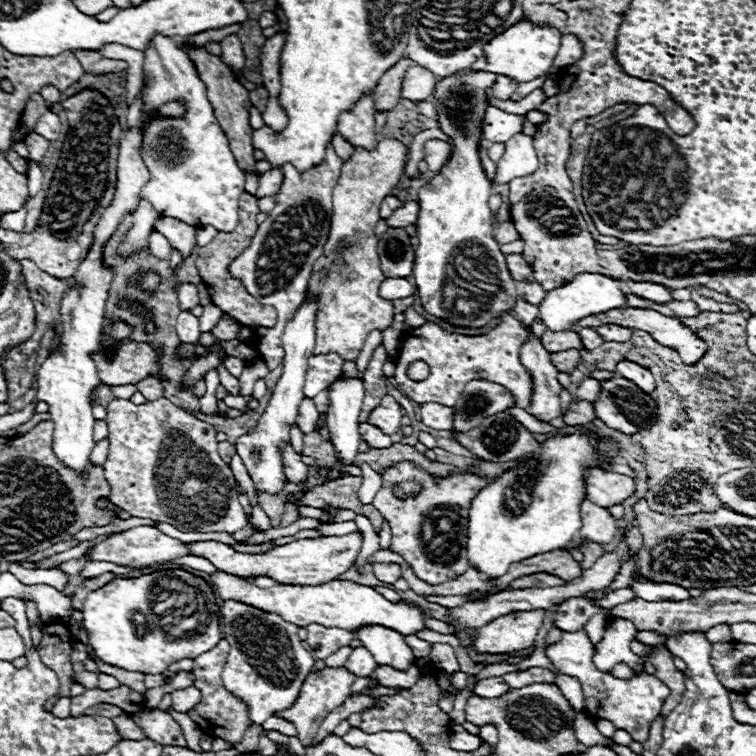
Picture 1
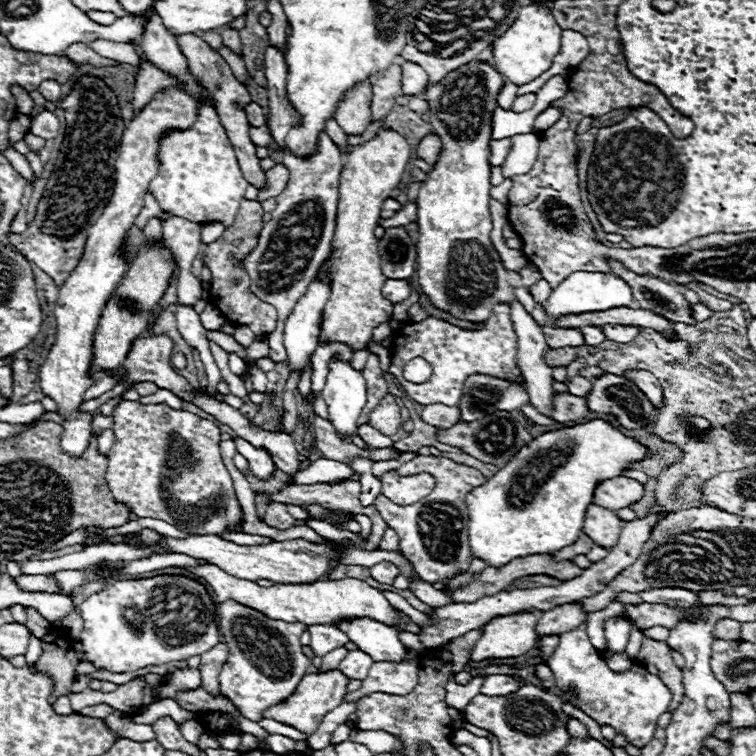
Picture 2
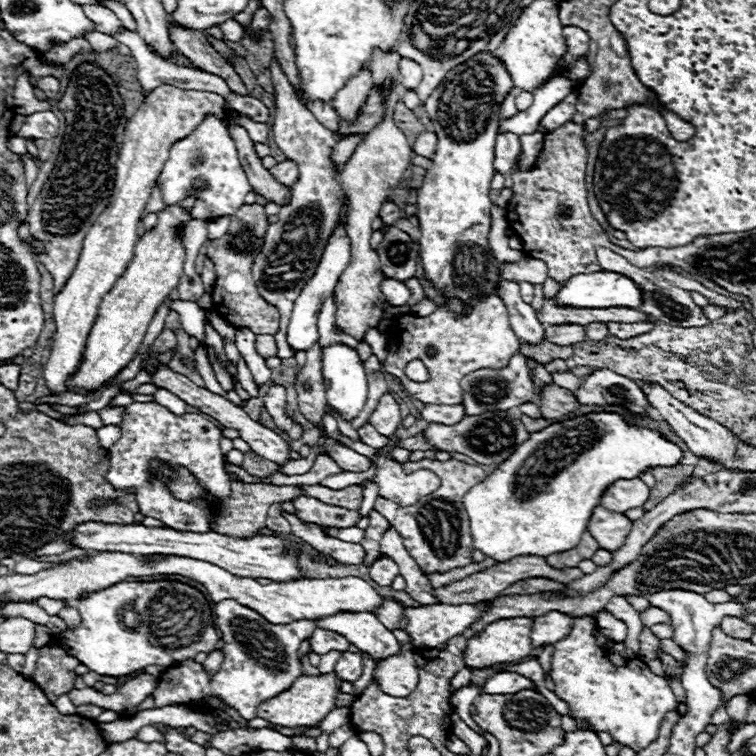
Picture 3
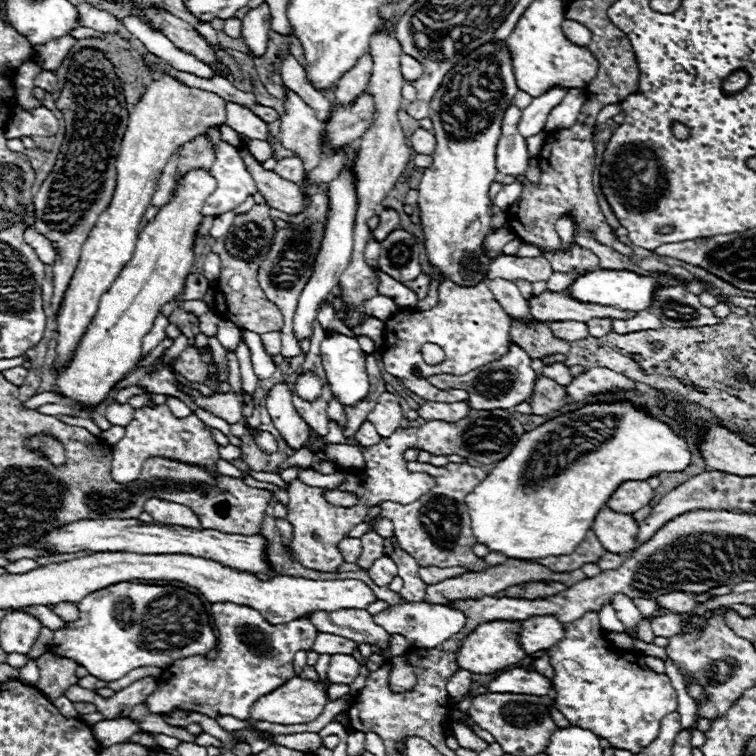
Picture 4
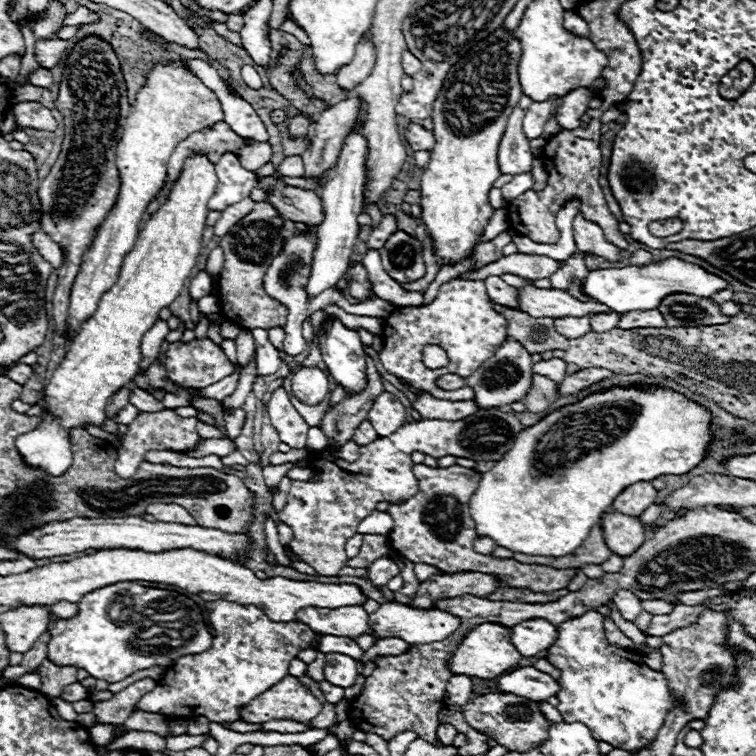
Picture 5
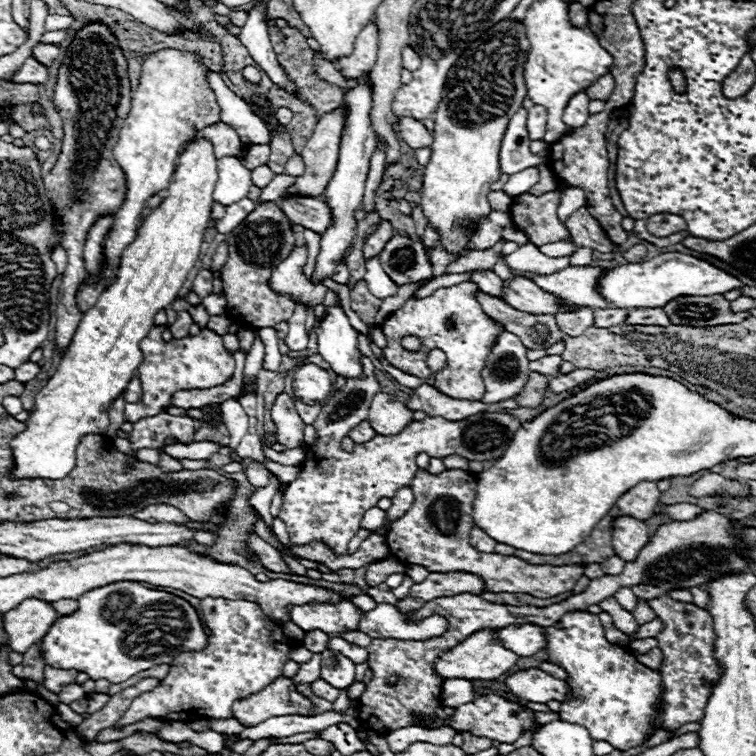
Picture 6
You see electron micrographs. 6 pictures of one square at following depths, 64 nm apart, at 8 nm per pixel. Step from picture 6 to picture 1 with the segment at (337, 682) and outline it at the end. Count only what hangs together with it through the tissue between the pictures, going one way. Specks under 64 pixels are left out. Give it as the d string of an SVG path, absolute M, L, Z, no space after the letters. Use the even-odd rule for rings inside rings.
M354 648L354 652L350 654L350 658L346 660L346 664L344 664L344 668L348 670L348 672L352 672L354 676L358 676L358 678L364 678L364 676L368 676L374 668L376 668L378 664L374 662L374 658L372 658L372 654L366 650L366 648Z

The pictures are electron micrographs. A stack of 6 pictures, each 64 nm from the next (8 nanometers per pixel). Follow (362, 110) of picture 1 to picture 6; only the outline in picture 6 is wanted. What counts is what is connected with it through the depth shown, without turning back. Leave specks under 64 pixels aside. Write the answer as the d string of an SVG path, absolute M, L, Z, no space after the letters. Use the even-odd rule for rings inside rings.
M374 22L366 24L366 28L356 36L354 50L350 56L340 58L340 72L344 78L358 78L368 72L376 62L378 52L378 28Z

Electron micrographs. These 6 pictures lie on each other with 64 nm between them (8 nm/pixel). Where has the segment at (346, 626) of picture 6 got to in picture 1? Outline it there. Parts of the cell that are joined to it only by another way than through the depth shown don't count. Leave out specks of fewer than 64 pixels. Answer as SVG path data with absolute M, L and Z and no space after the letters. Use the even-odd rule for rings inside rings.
M372 624L372 626L360 626L354 636L362 642L366 650L374 656L378 664L388 664L394 668L408 668L414 662L412 650L406 646L404 636L396 630Z

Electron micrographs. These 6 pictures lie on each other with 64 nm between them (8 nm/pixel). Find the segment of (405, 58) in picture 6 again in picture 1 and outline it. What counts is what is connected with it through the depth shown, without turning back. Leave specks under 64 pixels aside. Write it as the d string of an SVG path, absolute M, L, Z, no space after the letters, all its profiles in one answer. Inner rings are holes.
M410 66L402 80L402 98L408 100L426 100L432 94L436 78L426 72L426 68Z

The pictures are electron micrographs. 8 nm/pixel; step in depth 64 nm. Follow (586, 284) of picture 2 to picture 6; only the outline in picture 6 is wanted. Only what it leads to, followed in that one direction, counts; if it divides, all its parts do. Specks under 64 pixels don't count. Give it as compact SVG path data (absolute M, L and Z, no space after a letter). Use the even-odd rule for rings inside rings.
M664 252L648 262L618 266L600 280L602 296L606 296L608 304L616 308L656 308L666 306L670 300L678 296L694 296L694 292L698 292L698 296L724 294L742 286L744 284L736 276L720 270L712 262L680 252Z

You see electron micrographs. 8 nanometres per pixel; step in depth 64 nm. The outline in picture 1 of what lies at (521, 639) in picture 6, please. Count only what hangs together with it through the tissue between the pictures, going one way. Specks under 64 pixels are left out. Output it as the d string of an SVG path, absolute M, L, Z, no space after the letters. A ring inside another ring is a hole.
M574 598L574 600L566 600L558 606L556 616L554 616L554 626L564 630L564 632L576 632L582 630L584 624L590 620L592 614L600 612L602 608L594 606L590 600L586 598Z

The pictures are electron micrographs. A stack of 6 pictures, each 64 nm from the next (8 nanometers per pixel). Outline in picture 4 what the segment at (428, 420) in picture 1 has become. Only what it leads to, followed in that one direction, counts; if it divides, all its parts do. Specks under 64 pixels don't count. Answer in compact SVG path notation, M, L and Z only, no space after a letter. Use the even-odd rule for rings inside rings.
M424 402L418 408L420 418L424 420L444 420L444 422L458 422L470 414L468 402Z

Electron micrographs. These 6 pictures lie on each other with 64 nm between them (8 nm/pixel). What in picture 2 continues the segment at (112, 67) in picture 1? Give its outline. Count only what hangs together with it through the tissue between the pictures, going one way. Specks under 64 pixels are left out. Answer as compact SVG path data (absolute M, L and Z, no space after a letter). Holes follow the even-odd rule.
M78 42L78 44L70 44L66 50L64 50L64 56L74 60L74 62L88 62L88 64L96 64L96 66L106 66L106 64L112 64L112 60L108 58L102 58L100 54L96 54L90 46Z

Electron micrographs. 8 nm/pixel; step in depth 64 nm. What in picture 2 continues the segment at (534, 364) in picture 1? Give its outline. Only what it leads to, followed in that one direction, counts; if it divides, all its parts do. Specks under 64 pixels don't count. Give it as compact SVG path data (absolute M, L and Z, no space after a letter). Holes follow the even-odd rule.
M512 300L510 308L512 308L512 314L510 314L512 326L516 330L518 344L520 344L518 364L528 384L530 404L548 416L552 410L554 388L550 384L552 368L544 364L544 358L542 358L546 352L544 332L518 300Z

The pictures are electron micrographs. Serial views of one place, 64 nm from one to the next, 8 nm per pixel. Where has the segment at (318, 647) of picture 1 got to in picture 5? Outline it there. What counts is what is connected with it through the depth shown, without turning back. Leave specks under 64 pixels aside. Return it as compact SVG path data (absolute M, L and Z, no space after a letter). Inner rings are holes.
M330 634L322 636L318 650L324 654L326 652L342 652L354 660L362 660L362 656L364 656L364 650L354 640L344 638L344 636L330 636Z

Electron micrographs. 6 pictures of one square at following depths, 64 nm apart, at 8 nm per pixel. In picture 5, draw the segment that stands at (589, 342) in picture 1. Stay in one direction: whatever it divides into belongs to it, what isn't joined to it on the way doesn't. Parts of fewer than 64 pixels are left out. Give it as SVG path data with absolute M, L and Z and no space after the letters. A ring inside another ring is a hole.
M602 312L602 314L594 314L594 316L590 318L590 328L592 328L594 332L606 332L606 330L618 326L620 318L622 318L622 314L618 314L618 312Z

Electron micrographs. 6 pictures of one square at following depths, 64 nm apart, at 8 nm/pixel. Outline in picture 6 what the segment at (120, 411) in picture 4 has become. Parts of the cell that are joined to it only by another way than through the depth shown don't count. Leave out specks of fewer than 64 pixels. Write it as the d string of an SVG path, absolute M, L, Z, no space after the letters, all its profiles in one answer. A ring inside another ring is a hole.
M153 326L148 332L148 336L142 340L140 344L144 360L138 368L138 374L142 378L142 400L136 404L126 404L124 410L124 418L126 422L136 422L142 420L146 416L156 416L160 412L166 412L170 408L172 402L172 394L178 390L204 390L204 388L214 388L214 386L222 386L226 384L232 376L234 376L234 354L230 350L224 348L222 344L222 336L218 336L216 332L204 328L200 334L196 336L186 336L186 338L172 338L170 342L162 340L162 326Z

